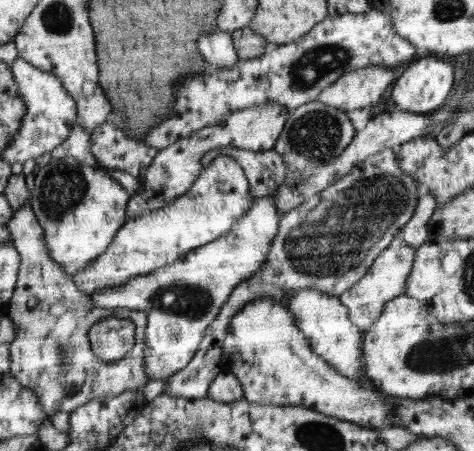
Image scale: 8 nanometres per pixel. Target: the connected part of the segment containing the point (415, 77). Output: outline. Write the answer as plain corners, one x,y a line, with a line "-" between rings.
430,56
414,60
394,84
391,91
391,98
395,102
393,107
400,111
430,114
448,101
452,86
454,86
454,71
448,58

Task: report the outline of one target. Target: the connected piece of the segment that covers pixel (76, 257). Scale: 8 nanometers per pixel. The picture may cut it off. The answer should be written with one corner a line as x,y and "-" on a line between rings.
52,157
44,168
36,169
34,178
31,204
44,228
49,252
53,260
73,277
108,250
128,219
128,204
132,196
103,168
86,165
74,157

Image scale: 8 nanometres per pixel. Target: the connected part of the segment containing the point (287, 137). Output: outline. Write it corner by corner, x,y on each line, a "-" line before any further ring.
316,100
302,104
289,113
285,130
281,132
273,149
284,156
291,171
302,171
307,167
328,165
344,152
355,135
354,127
342,109
326,106

